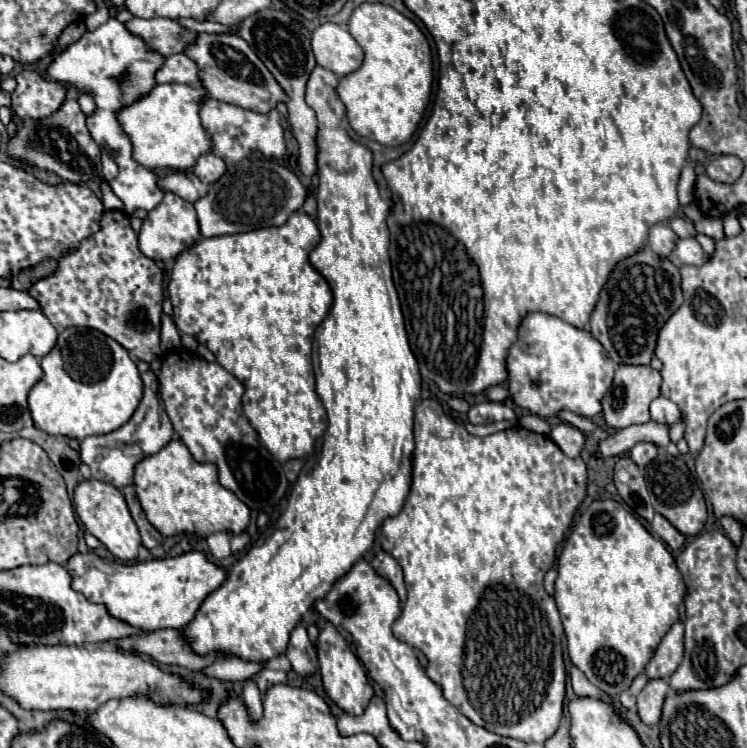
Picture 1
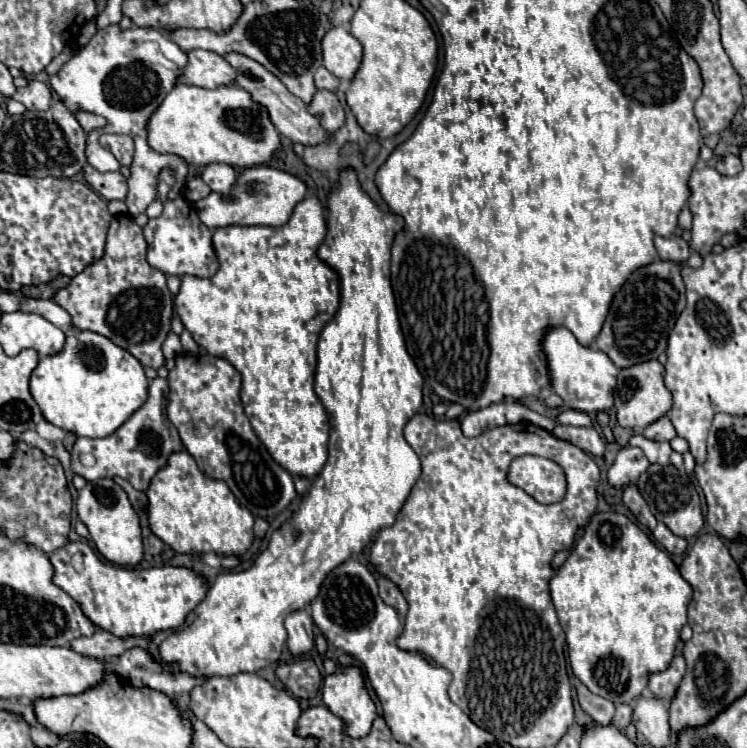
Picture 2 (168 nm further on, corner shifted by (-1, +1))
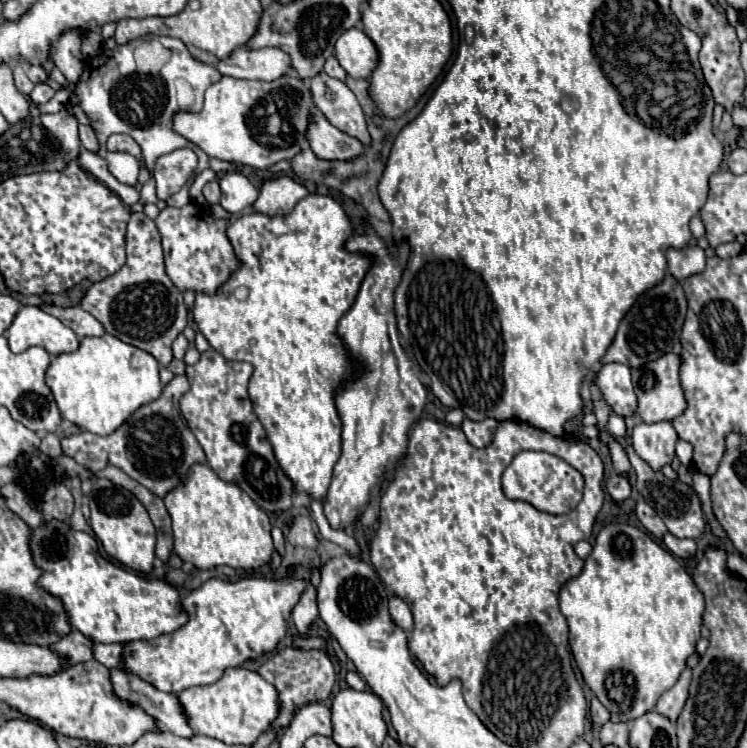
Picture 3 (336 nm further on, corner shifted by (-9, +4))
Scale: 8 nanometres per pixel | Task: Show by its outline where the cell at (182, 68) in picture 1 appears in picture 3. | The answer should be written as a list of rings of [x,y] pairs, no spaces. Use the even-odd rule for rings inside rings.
[[[238,48],[234,54],[216,64],[224,76],[246,80],[274,80],[290,72],[290,56],[278,48]]]

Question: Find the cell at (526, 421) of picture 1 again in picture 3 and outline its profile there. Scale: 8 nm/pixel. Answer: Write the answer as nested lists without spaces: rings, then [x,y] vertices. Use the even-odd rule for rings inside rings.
[[[616,414],[610,416],[608,430],[610,430],[610,434],[614,434],[614,436],[626,436],[626,424],[624,424],[624,420],[622,420],[620,416],[616,416]]]

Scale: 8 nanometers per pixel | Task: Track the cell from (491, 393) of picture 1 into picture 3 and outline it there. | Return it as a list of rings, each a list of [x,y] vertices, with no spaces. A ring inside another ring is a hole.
[[[632,446],[626,448],[626,454],[628,454],[630,464],[632,464],[632,470],[636,474],[636,490],[640,492],[640,496],[644,498],[644,502],[650,504],[652,510],[662,518],[662,522],[666,524],[668,532],[674,534],[676,538],[692,538],[692,540],[698,540],[704,534],[704,528],[706,528],[698,494],[690,486],[686,486],[684,482],[680,482],[680,480],[674,482],[674,480],[666,478],[662,472],[650,470],[650,466],[646,466],[646,462],[642,462],[642,458],[638,458],[634,454]]]

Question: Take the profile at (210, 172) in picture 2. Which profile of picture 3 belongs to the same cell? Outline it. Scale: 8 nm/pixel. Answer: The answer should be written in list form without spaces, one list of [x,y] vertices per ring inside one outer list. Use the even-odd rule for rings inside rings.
[[[226,172],[226,174],[220,176],[218,182],[220,182],[220,188],[222,188],[222,202],[220,202],[220,206],[230,216],[238,216],[244,210],[252,208],[252,204],[258,198],[258,190],[240,172]]]

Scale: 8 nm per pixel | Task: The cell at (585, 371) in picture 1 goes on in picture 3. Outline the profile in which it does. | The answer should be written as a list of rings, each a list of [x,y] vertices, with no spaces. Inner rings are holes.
[[[606,364],[598,370],[596,382],[606,398],[606,402],[612,406],[612,412],[616,416],[632,416],[638,408],[638,398],[630,380],[630,368],[622,364]]]

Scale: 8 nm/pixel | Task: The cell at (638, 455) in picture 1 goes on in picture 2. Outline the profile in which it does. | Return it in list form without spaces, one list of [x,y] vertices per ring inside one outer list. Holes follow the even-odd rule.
[[[622,447],[616,455],[614,465],[608,471],[608,481],[614,487],[624,487],[632,481],[636,481],[646,469],[650,461],[638,447]]]

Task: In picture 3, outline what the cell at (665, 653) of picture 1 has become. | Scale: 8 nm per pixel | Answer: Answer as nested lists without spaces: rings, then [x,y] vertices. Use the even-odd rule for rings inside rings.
[[[686,668],[682,672],[682,676],[678,678],[678,682],[670,690],[666,690],[666,694],[662,694],[662,698],[656,704],[656,712],[666,716],[670,722],[676,722],[676,718],[680,716],[680,712],[684,708],[684,702],[688,698],[690,678],[692,678],[692,672],[690,672],[690,668]]]

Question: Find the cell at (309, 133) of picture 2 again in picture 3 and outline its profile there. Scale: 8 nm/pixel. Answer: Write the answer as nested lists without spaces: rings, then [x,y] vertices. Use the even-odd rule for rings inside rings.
[[[322,114],[314,116],[314,122],[310,124],[310,130],[306,134],[314,154],[320,160],[356,160],[364,154],[364,146],[350,138],[348,134],[334,128]]]

